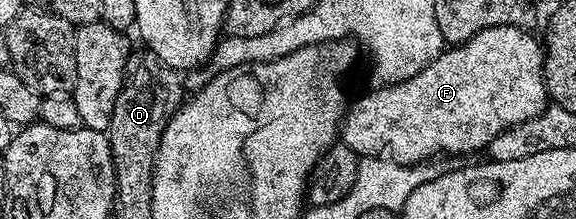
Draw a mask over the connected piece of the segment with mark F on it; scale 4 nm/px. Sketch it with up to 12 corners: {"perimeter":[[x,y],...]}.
{"perimeter":[[485,28],[346,107],[402,166],[486,151],[549,105],[544,47]]}

